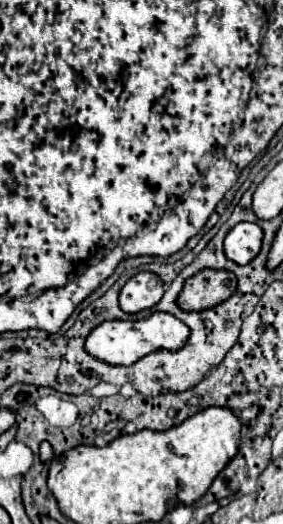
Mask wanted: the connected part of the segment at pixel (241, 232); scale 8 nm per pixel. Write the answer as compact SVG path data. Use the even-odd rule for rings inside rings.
M240 222L226 234L224 254L238 266L246 266L260 252L260 246L262 246L260 226L252 222Z

